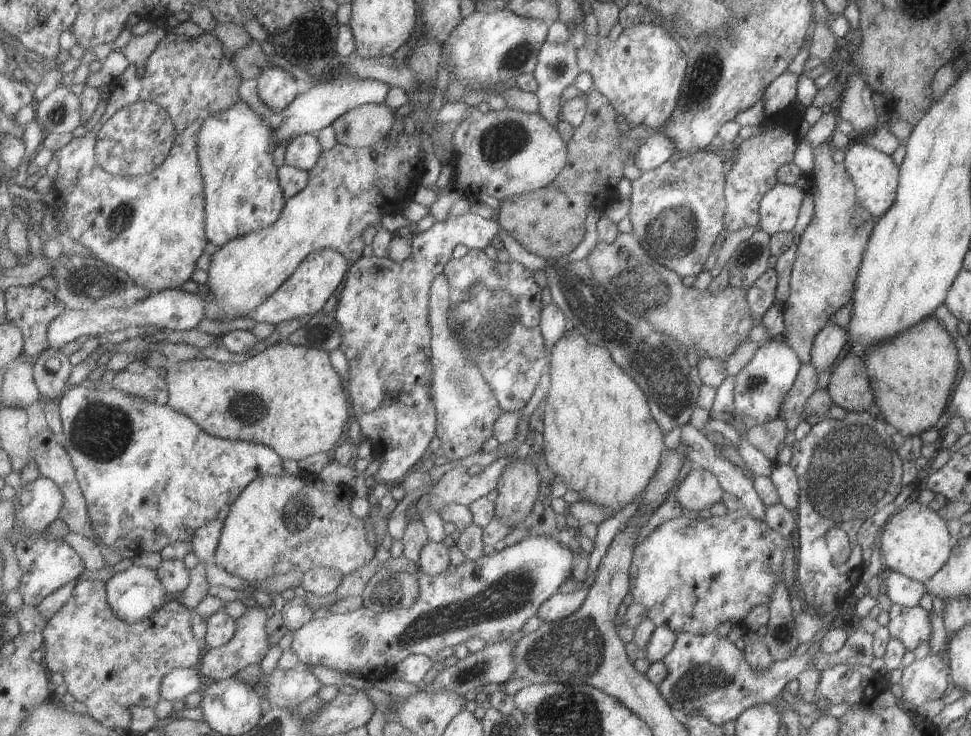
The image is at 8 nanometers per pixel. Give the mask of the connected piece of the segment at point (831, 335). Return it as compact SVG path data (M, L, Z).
M830 320L817 331L811 343L809 363L818 374L833 366L843 344L845 344L844 330Z

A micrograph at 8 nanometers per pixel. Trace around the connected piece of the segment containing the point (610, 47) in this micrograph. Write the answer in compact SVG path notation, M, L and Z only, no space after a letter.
M630 25L616 40L598 34L580 46L580 69L592 76L593 90L600 92L631 125L658 127L672 113L686 69L686 58L670 33L659 25Z

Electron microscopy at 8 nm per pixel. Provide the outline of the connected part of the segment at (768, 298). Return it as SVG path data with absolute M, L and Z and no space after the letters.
M767 269L746 290L746 301L750 310L752 324L761 324L761 317L773 302L777 284L775 269Z

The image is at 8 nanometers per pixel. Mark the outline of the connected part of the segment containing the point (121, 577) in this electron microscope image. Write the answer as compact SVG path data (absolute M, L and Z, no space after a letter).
M133 566L113 575L108 583L108 601L115 614L128 623L136 623L151 618L167 602L165 585L157 570L149 567Z

